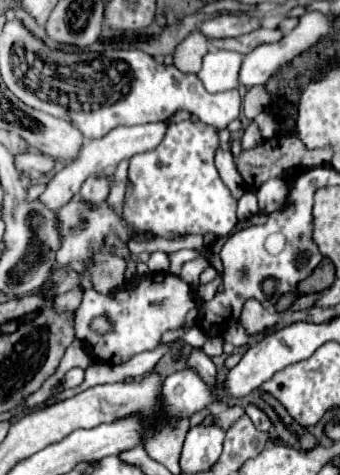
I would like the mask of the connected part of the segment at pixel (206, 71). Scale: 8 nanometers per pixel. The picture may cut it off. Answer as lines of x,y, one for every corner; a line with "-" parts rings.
211,49
203,57
203,67
197,73
201,83
209,93
229,91
239,85
239,67
241,67
241,53

